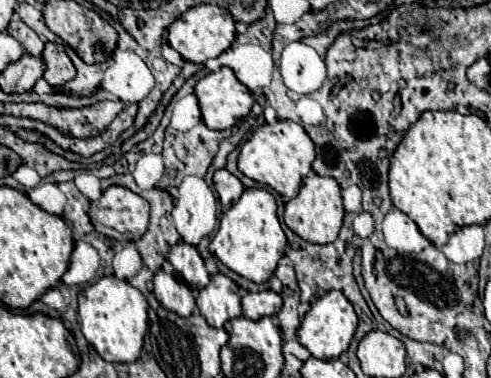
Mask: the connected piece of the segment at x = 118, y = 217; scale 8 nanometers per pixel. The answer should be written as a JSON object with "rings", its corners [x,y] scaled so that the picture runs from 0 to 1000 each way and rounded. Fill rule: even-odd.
{"rings":[[[226,489],[185,537],[181,579],[206,622],[238,638],[275,638],[299,611],[303,537],[246,489]]]}

